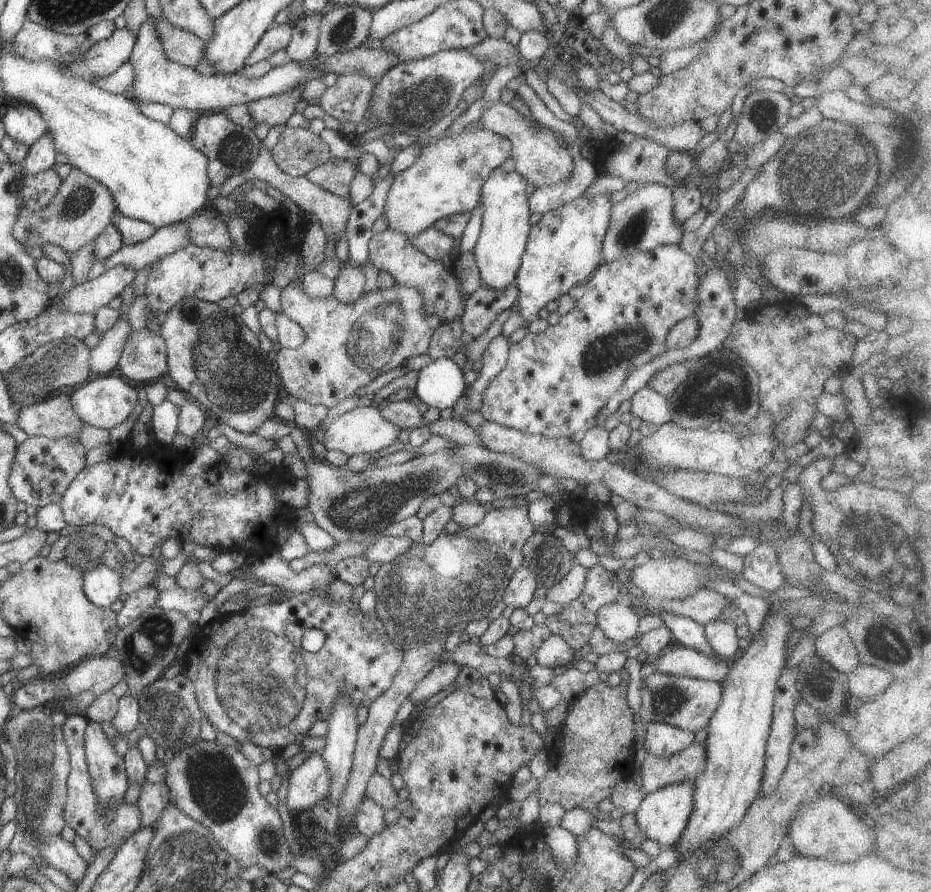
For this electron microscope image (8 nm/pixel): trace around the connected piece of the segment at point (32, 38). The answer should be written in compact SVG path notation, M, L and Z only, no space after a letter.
M26 20L16 36L13 36L13 53L29 61L53 60L57 63L70 63L76 57L83 55L99 40L112 36L116 30L114 21L102 21L92 25L87 31L79 35L63 35L55 30L44 28L41 24Z

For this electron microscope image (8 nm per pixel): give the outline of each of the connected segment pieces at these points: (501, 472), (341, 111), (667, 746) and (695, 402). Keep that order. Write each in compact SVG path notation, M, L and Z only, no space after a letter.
M292 426L289 434L297 453L307 466L309 493L306 508L314 515L318 526L329 532L337 543L359 543L384 531L390 524L416 515L426 498L443 493L462 477L472 478L479 488L491 488L496 499L507 498L519 502L527 493L536 490L537 479L542 476L538 467L529 465L517 456L497 453L472 444L419 456L402 464L387 467L373 465L361 473L353 473L347 466L335 467L326 460L315 457L307 434L300 428Z
M362 73L340 75L336 84L321 90L319 106L341 122L357 125L365 120L375 85L374 79Z
M647 723L644 748L657 757L669 759L694 743L695 733L669 725L668 723Z
M720 345L706 356L698 357L687 370L687 377L667 398L671 417L669 422L683 429L706 429L712 422L746 424L760 409L759 376L746 361L736 356L730 347Z

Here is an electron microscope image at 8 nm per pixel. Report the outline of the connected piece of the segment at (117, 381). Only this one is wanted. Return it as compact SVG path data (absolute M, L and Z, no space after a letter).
M97 375L91 377L83 386L69 396L74 412L90 426L112 429L124 422L138 402L138 386L124 382L118 376Z

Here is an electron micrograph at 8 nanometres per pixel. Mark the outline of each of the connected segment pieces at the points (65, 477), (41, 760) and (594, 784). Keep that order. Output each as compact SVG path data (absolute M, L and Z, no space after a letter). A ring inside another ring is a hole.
M29 436L17 445L11 464L9 485L13 495L18 501L38 508L58 503L71 480L86 466L86 455L87 450L78 439Z
M44 708L17 710L5 726L6 740L18 747L19 773L15 776L16 791L13 794L17 804L16 831L9 844L11 854L24 853L34 859L40 867L48 866L39 848L47 835L60 835L67 824L63 810L67 801L66 778L71 769L71 756L60 726L52 723L49 711ZM62 768L66 772L53 772Z
M596 679L596 684L587 688L580 696L570 702L569 713L555 735L554 741L547 751L547 757L550 761L549 771L545 777L539 781L539 787L536 790L539 798L539 804L558 803L566 811L580 807L590 812L602 814L597 808L597 804L609 798L611 788L614 788L626 772L630 772L630 746L635 742L635 720L633 711L628 705L626 698L628 679L616 679L607 685Z

